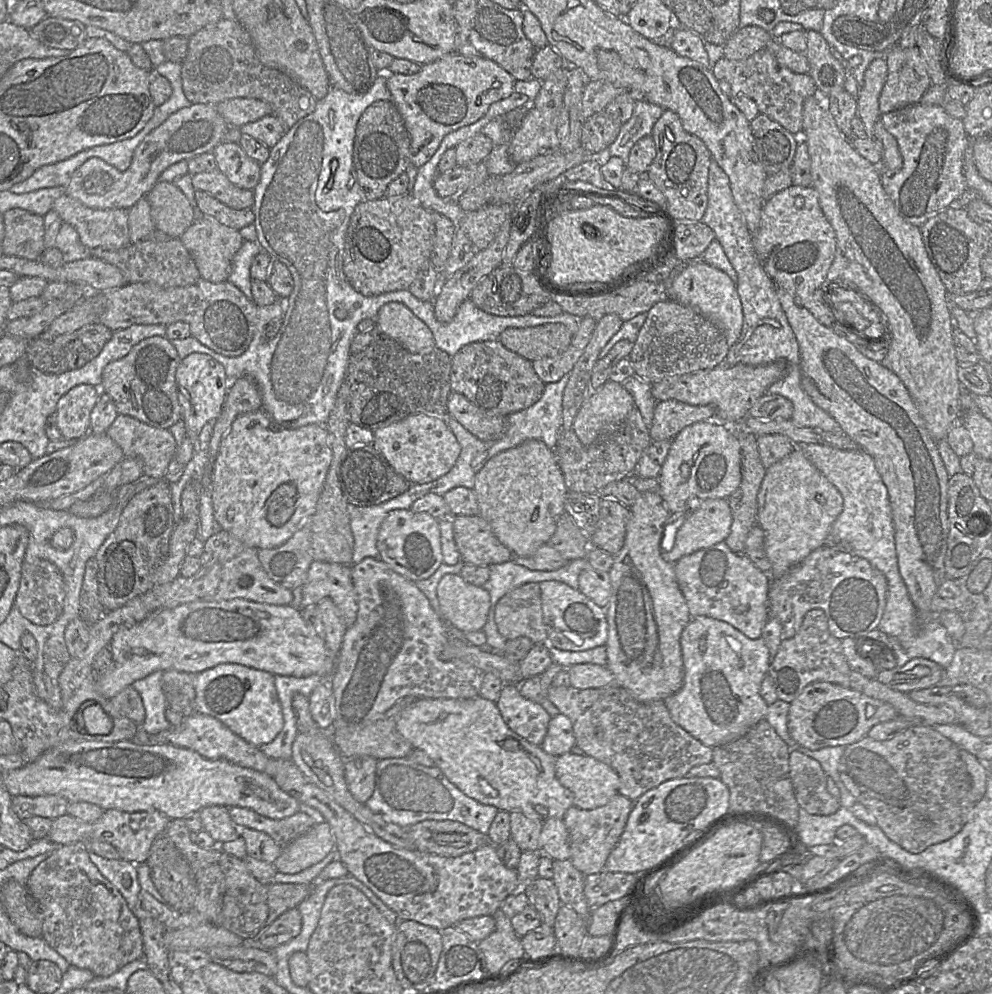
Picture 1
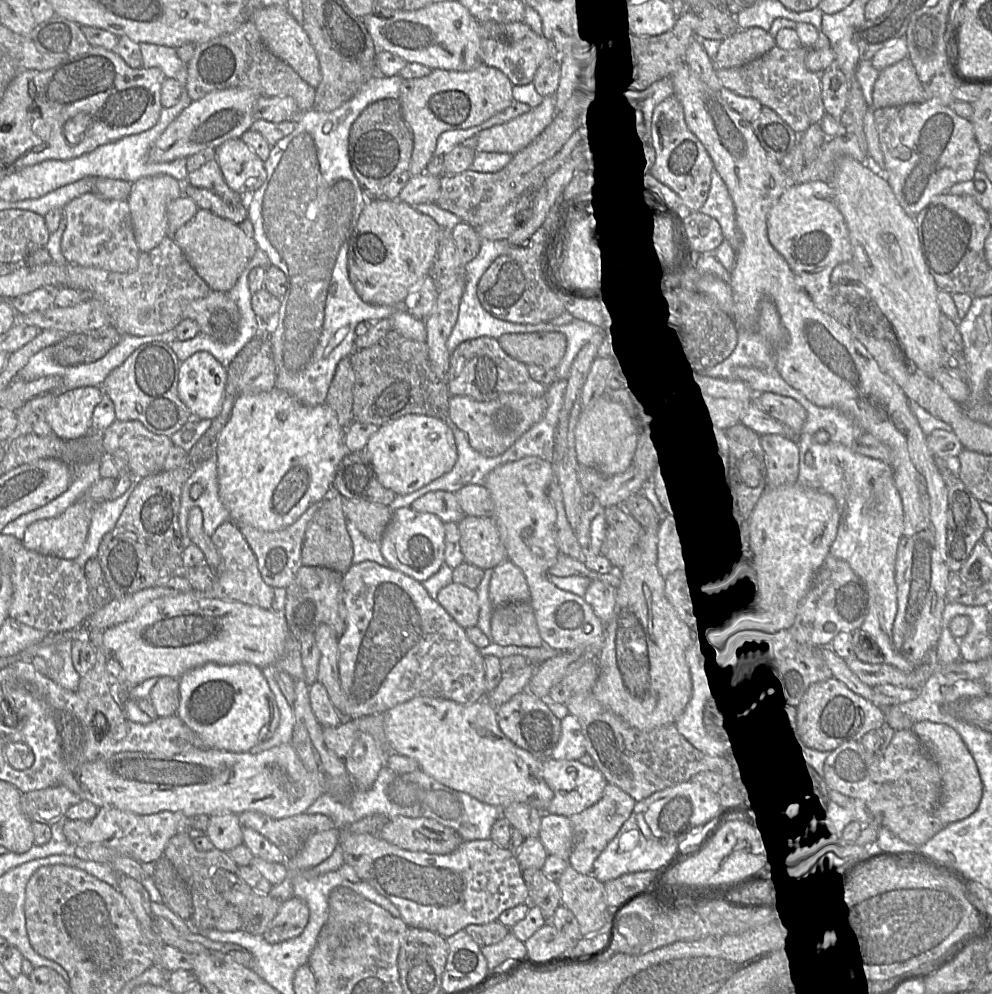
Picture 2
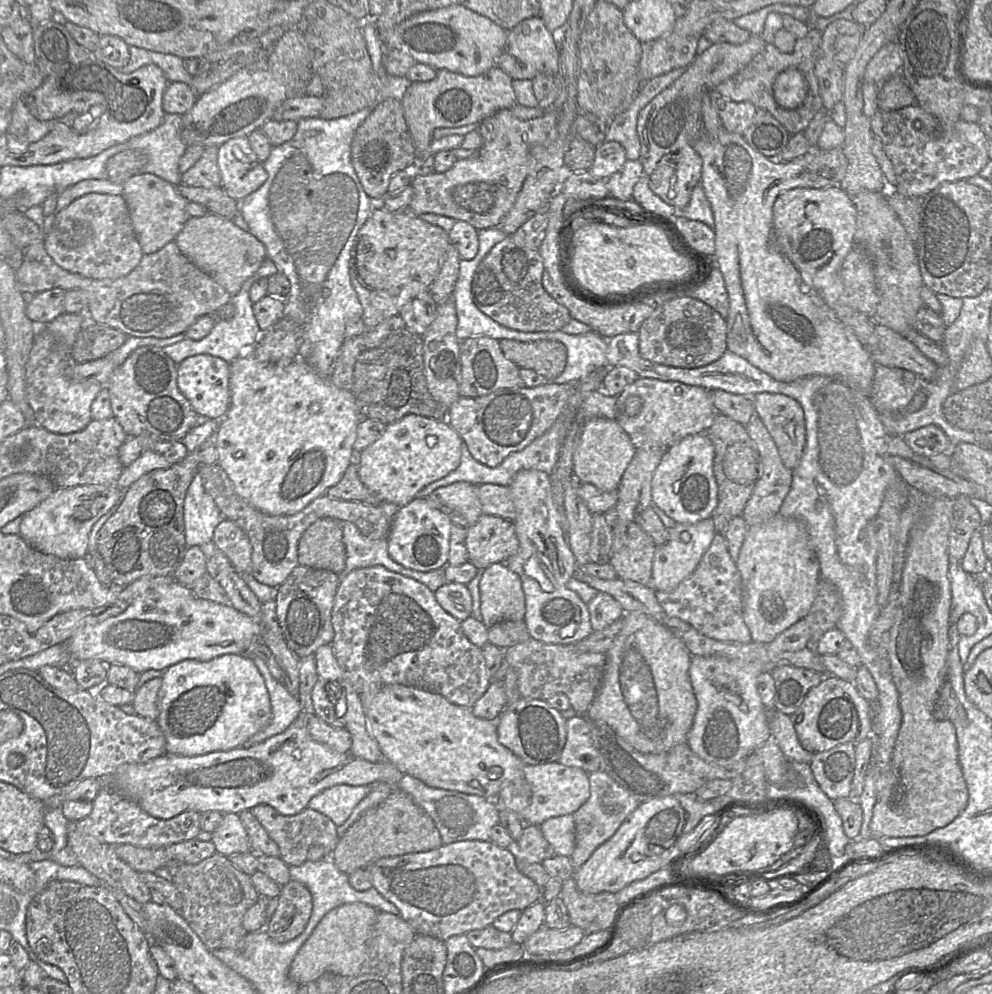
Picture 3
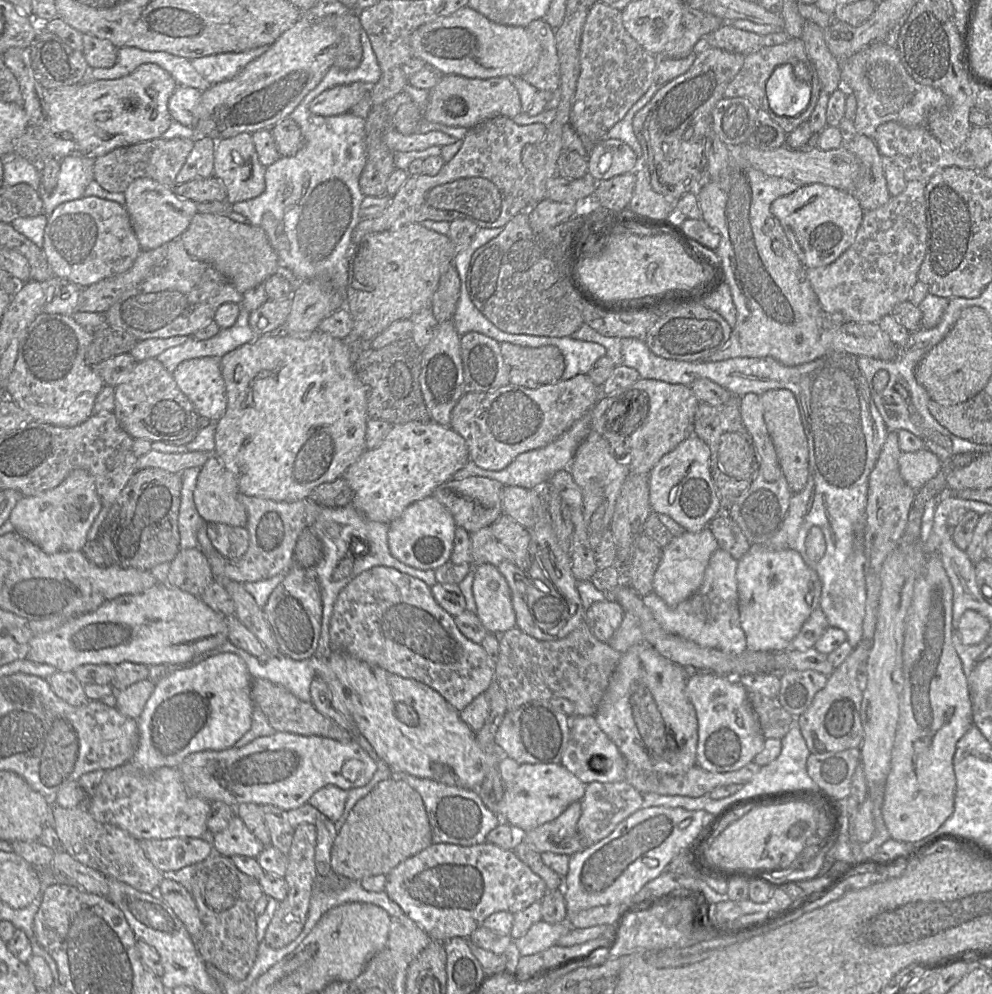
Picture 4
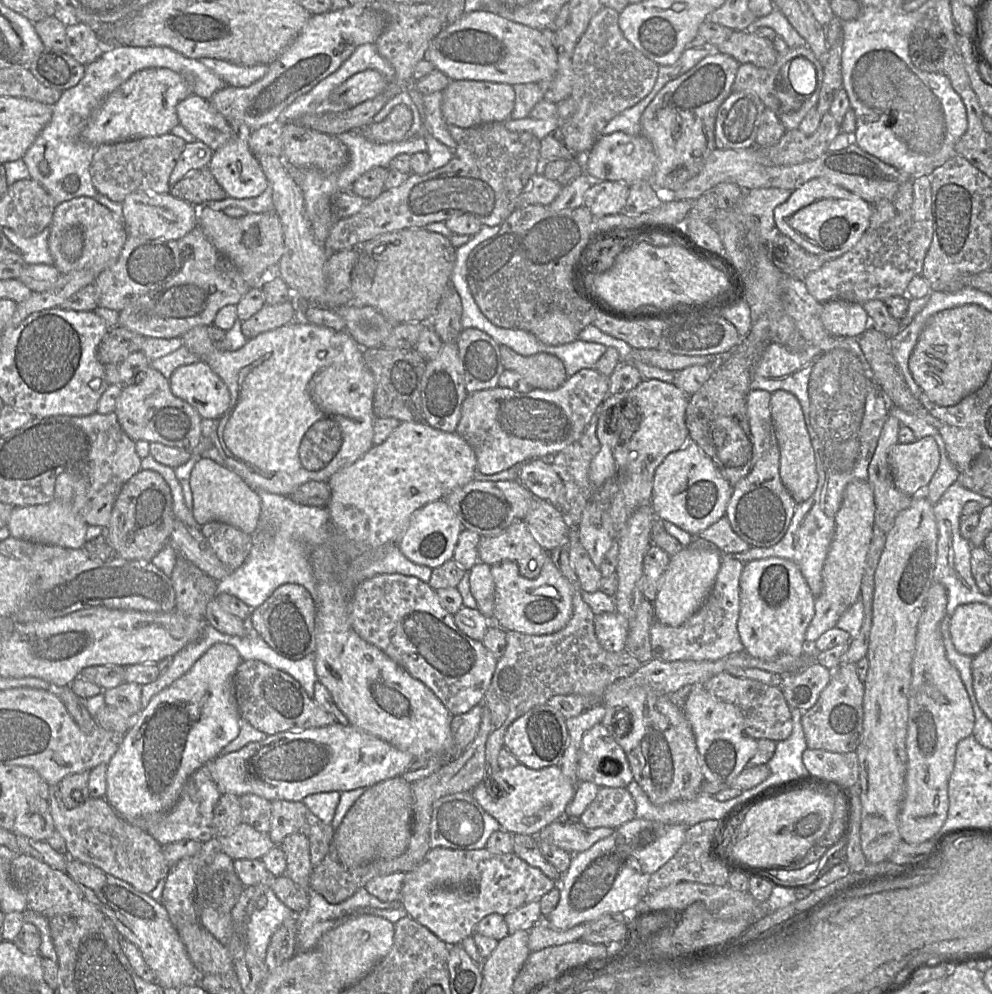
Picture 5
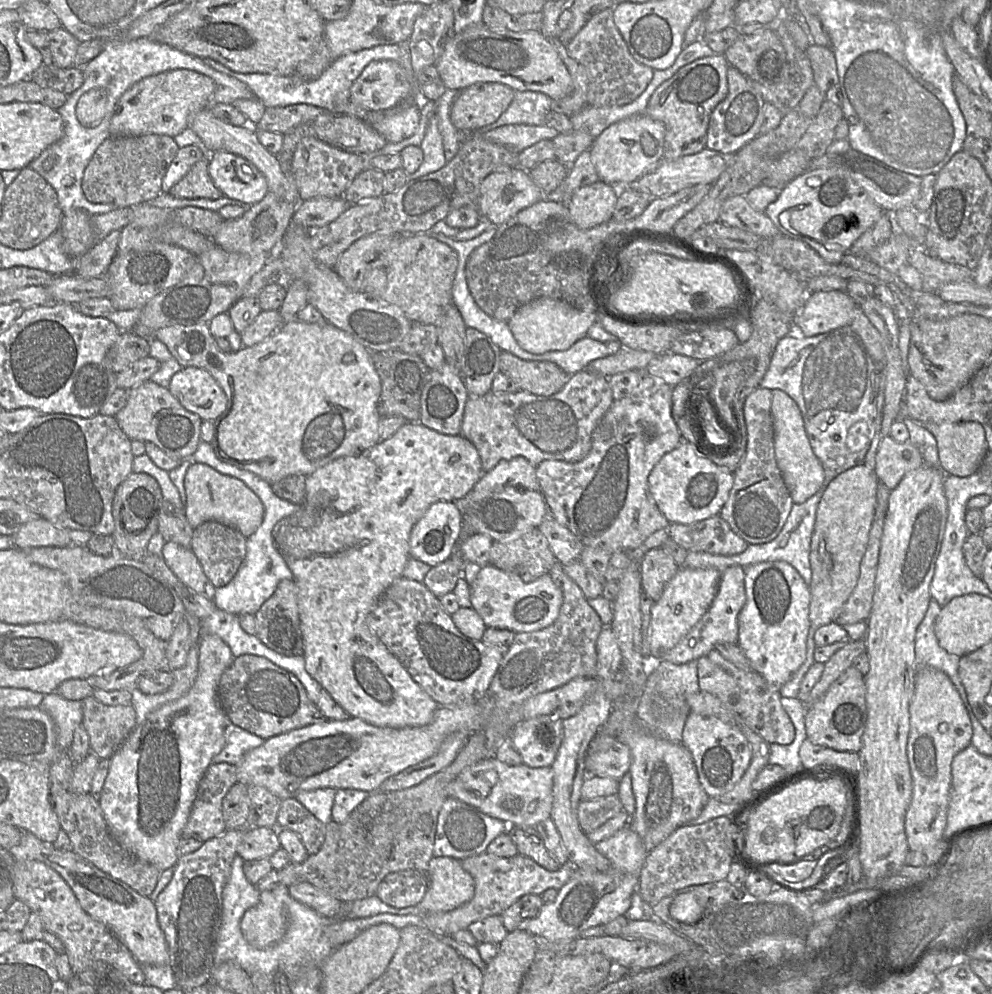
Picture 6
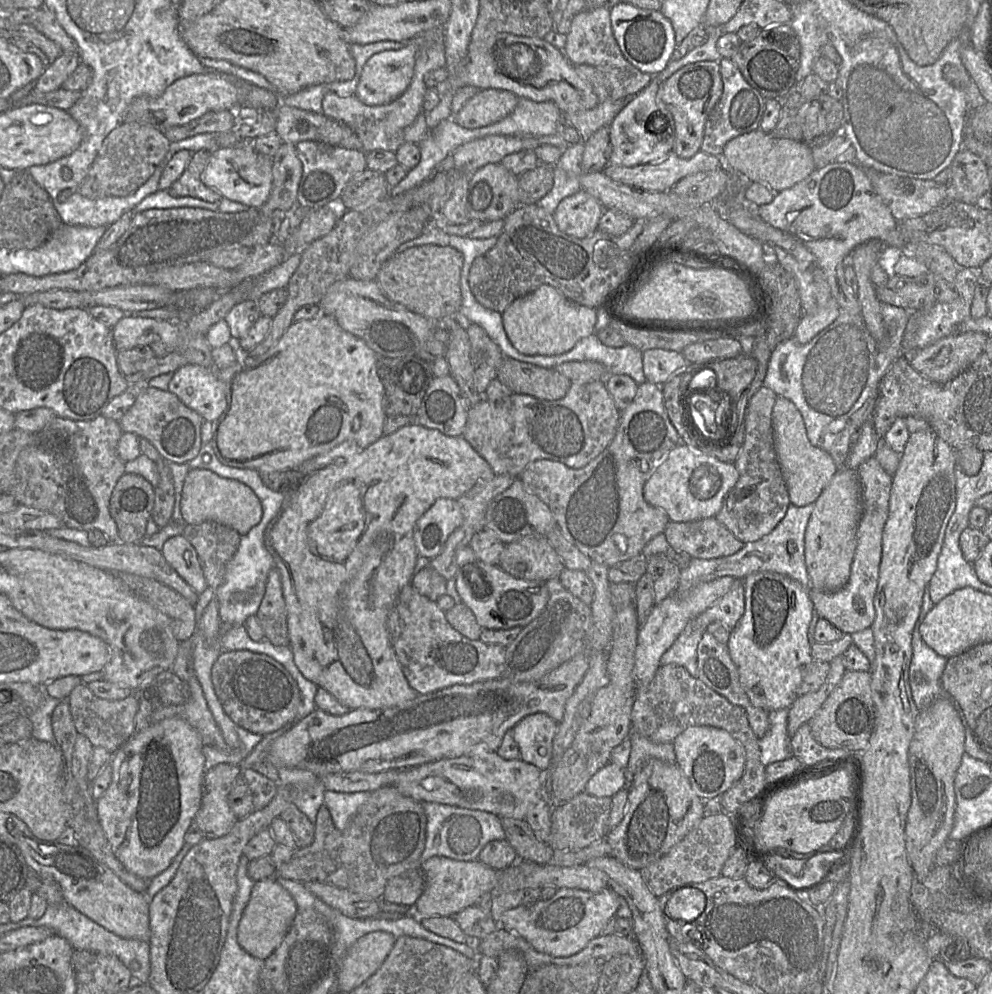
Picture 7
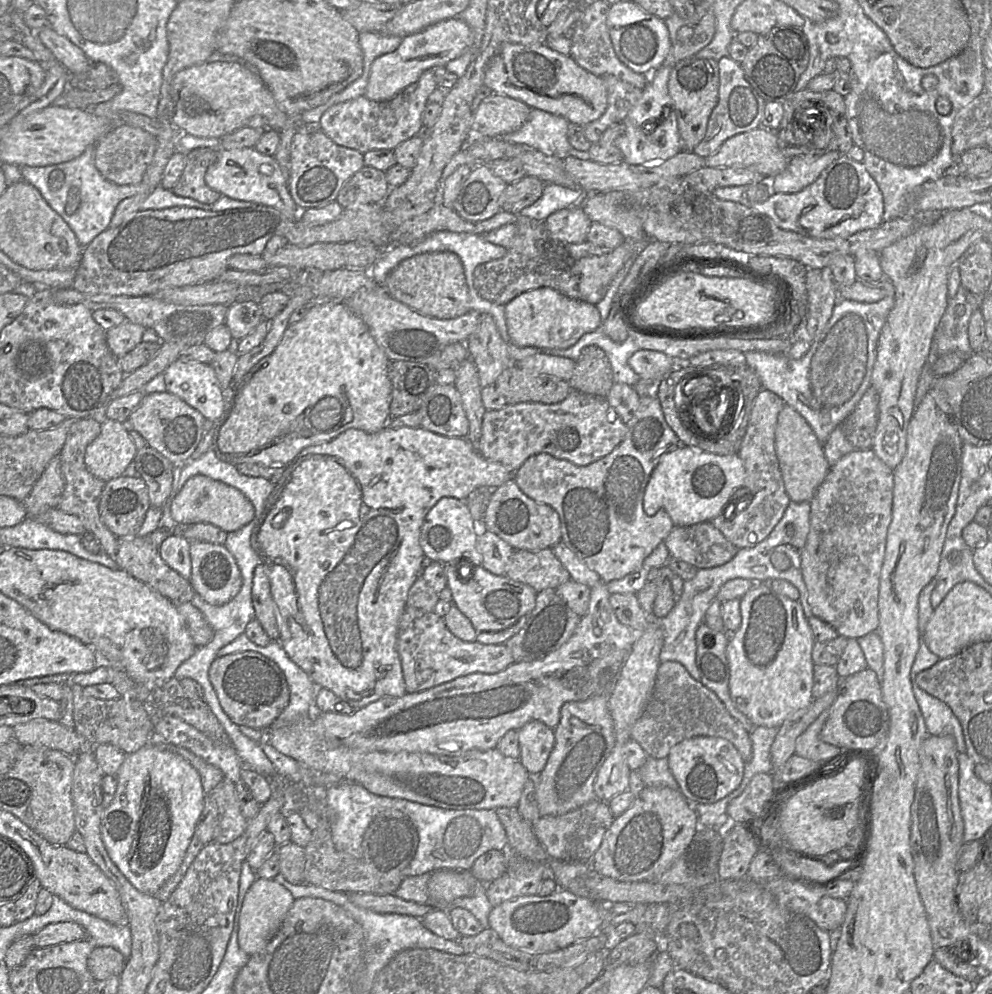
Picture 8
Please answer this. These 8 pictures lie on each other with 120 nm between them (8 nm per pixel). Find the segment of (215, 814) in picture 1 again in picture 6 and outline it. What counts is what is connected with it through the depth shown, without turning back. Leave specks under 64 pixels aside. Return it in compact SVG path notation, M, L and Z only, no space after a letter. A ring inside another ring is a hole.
M249 827L237 847L244 861L269 859L281 847L277 828Z

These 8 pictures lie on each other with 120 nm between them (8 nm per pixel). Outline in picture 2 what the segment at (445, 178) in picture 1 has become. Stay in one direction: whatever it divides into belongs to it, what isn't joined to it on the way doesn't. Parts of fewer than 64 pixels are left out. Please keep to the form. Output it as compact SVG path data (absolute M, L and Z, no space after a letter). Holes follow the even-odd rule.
M421 174L411 176L398 199L411 206L435 203L440 193L440 177Z

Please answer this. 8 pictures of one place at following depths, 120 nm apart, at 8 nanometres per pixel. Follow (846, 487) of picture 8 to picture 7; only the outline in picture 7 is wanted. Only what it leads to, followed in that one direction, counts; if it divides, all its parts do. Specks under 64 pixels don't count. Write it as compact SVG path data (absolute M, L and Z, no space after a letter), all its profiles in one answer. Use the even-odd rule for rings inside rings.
M875 456L868 458L857 469L861 486L862 514L857 528L857 544L848 583L836 592L808 588L813 608L844 634L853 634L872 626L875 620L874 596L878 586L882 555L882 535L888 518L893 476L879 464Z

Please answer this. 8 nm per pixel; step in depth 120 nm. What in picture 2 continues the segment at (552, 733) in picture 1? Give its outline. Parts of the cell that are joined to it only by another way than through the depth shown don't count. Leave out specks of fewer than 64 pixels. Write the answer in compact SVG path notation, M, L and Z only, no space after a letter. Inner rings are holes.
M568 714L561 720L561 736L551 758L555 760L578 760L586 753L581 725L575 716Z

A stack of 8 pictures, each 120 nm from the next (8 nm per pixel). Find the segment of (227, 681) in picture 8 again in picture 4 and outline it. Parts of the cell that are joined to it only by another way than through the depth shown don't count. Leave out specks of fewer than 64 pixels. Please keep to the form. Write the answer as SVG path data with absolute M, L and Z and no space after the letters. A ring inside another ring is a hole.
M253 678L251 697L255 707L259 707L263 711L269 724L276 732L288 732L304 736L321 736L343 743L353 739L353 733L351 731L343 729L332 719L321 714L311 702L300 700L286 688L269 680Z

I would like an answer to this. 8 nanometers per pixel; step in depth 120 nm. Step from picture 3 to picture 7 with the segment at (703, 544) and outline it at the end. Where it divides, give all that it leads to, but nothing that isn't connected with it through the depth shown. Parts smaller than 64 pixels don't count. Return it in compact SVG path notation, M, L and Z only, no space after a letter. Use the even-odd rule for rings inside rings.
M724 576L712 581L697 584L689 591L678 591L670 594L660 603L654 605L646 622L639 628L635 650L634 680L637 691L653 679L660 665L660 658L673 644L688 624L706 609L720 600L733 586L735 578Z

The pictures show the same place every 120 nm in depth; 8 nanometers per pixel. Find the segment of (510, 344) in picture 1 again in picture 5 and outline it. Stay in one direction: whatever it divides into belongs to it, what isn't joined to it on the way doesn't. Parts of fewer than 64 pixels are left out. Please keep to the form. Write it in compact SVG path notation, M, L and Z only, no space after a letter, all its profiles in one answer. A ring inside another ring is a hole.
M500 345L504 369L518 373L532 389L553 391L567 380L563 362L552 354L539 352L522 356L505 345Z

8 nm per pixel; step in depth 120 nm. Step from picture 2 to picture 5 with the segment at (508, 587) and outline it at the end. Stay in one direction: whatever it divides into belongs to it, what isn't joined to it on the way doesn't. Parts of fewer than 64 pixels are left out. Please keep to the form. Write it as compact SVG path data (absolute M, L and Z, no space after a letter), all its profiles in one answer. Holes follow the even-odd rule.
M478 561L469 570L470 592L477 603L477 609L489 620L493 621L495 607L495 584L491 574L491 566Z

